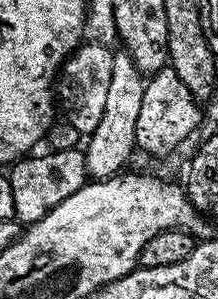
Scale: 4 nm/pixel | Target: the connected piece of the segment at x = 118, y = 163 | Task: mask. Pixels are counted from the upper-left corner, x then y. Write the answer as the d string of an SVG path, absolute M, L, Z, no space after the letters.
M125 51L115 52L112 59L112 80L108 87L108 100L104 106L104 116L96 131L88 134L86 154L86 171L91 178L105 179L121 174L127 168L126 160L130 152L135 152L136 119L140 116L140 99L144 99L144 87L147 78L132 63L132 59Z

